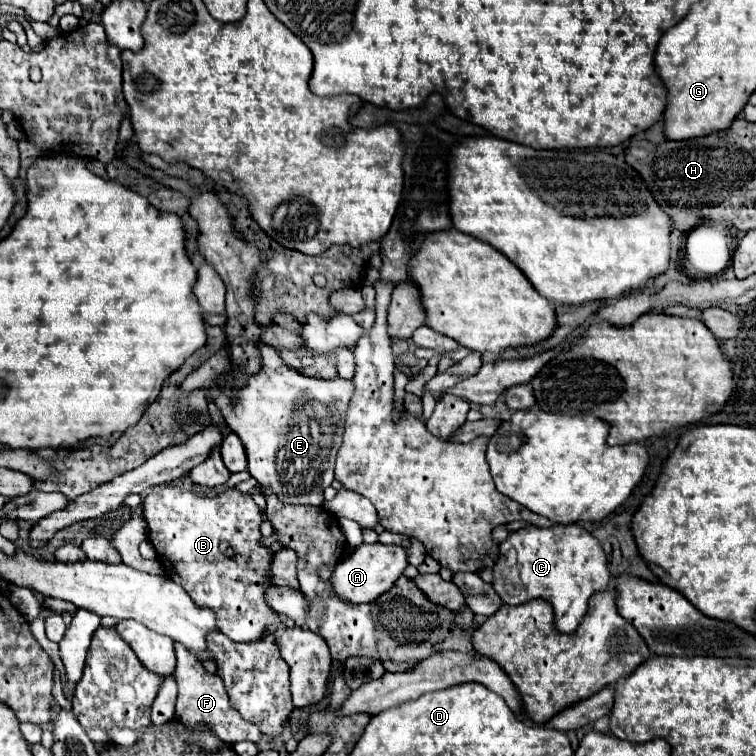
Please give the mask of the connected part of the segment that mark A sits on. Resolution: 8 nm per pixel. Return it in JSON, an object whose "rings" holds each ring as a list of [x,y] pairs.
{"rings":[[[362,543],[350,557],[344,557],[334,573],[332,573],[332,589],[340,599],[350,603],[372,603],[384,591],[392,587],[392,583],[404,573],[408,567],[408,553],[400,545],[384,545],[384,543]]]}

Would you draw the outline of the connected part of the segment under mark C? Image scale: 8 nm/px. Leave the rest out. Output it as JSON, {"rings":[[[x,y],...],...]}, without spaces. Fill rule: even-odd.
{"rings":[[[556,523],[546,529],[528,525],[512,531],[508,539],[500,543],[492,587],[506,605],[520,605],[536,597],[550,601],[554,607],[556,629],[560,633],[572,633],[588,611],[588,599],[596,591],[606,589],[608,581],[608,559],[600,541],[580,525]]]}

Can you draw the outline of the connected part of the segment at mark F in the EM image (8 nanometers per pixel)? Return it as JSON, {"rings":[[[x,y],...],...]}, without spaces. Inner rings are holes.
{"rings":[[[176,643],[176,659],[178,659],[178,665],[176,665],[174,677],[178,683],[178,703],[176,703],[178,719],[190,727],[206,725],[214,733],[226,733],[226,743],[230,745],[238,741],[258,743],[262,733],[258,727],[252,727],[252,723],[244,721],[240,713],[232,707],[222,677],[208,673],[202,663],[196,663],[196,659],[192,659],[192,655],[188,655],[184,647],[180,647],[180,643]]]}

